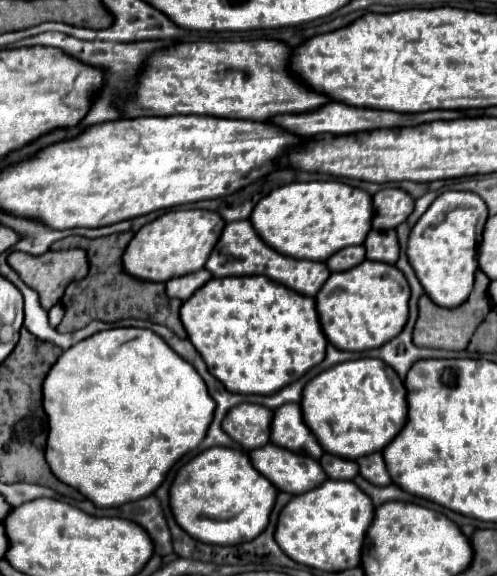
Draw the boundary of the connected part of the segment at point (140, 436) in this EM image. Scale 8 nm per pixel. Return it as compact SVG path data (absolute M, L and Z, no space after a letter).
M110 328L102 330L72 348L64 350L62 356L56 360L56 364L50 368L44 386L42 386L42 398L44 398L44 412L48 414L48 444L46 444L46 462L52 470L52 474L66 482L68 486L76 488L80 494L84 494L88 500L92 500L98 508L110 508L110 506L122 506L126 502L140 500L144 496L150 496L166 478L168 470L190 450L194 450L202 438L204 430L208 430L208 422L212 422L212 414L216 404L212 402L204 380L198 376L192 364L182 360L158 334L146 328Z

